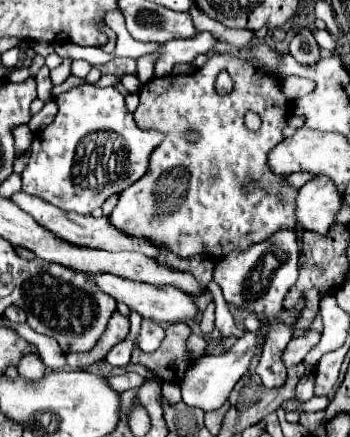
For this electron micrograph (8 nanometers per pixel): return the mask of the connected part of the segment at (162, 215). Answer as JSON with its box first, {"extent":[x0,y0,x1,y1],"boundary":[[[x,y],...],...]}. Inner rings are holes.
{"extent":[107,54,295,258],"boundary":[[[213,54],[209,58],[209,62],[199,68],[195,74],[191,76],[163,76],[163,78],[153,78],[149,80],[141,90],[139,90],[139,106],[137,110],[133,112],[133,118],[137,122],[139,128],[145,128],[145,130],[155,130],[155,132],[161,132],[165,138],[163,142],[151,152],[151,158],[149,158],[149,170],[131,186],[127,186],[121,194],[119,194],[119,202],[117,206],[113,208],[111,216],[107,218],[111,226],[119,228],[121,232],[133,236],[133,238],[145,238],[149,240],[151,244],[155,244],[157,248],[163,248],[163,250],[169,250],[181,258],[189,258],[189,256],[195,256],[195,254],[201,254],[201,256],[209,256],[209,258],[223,258],[227,252],[231,250],[237,250],[237,248],[247,248],[247,244],[255,244],[255,242],[261,242],[261,240],[267,240],[269,236],[273,236],[279,228],[295,228],[295,214],[293,214],[293,202],[295,202],[295,188],[289,188],[285,178],[281,176],[275,176],[269,168],[267,168],[267,152],[279,144],[279,140],[283,140],[283,126],[285,126],[285,120],[287,120],[287,108],[289,108],[289,102],[285,102],[285,96],[281,94],[279,90],[279,82],[273,80],[273,76],[267,76],[267,72],[263,70],[257,70],[251,62],[247,60],[241,60],[241,58],[235,58],[235,56],[229,56],[229,54]],[[221,70],[229,70],[229,74],[233,74],[233,90],[229,94],[219,94],[215,90],[215,80],[217,80],[217,74]],[[247,110],[253,110],[261,116],[263,124],[257,132],[251,132],[243,126],[243,114]],[[187,134],[197,134],[199,138],[195,142],[187,140]]]}

